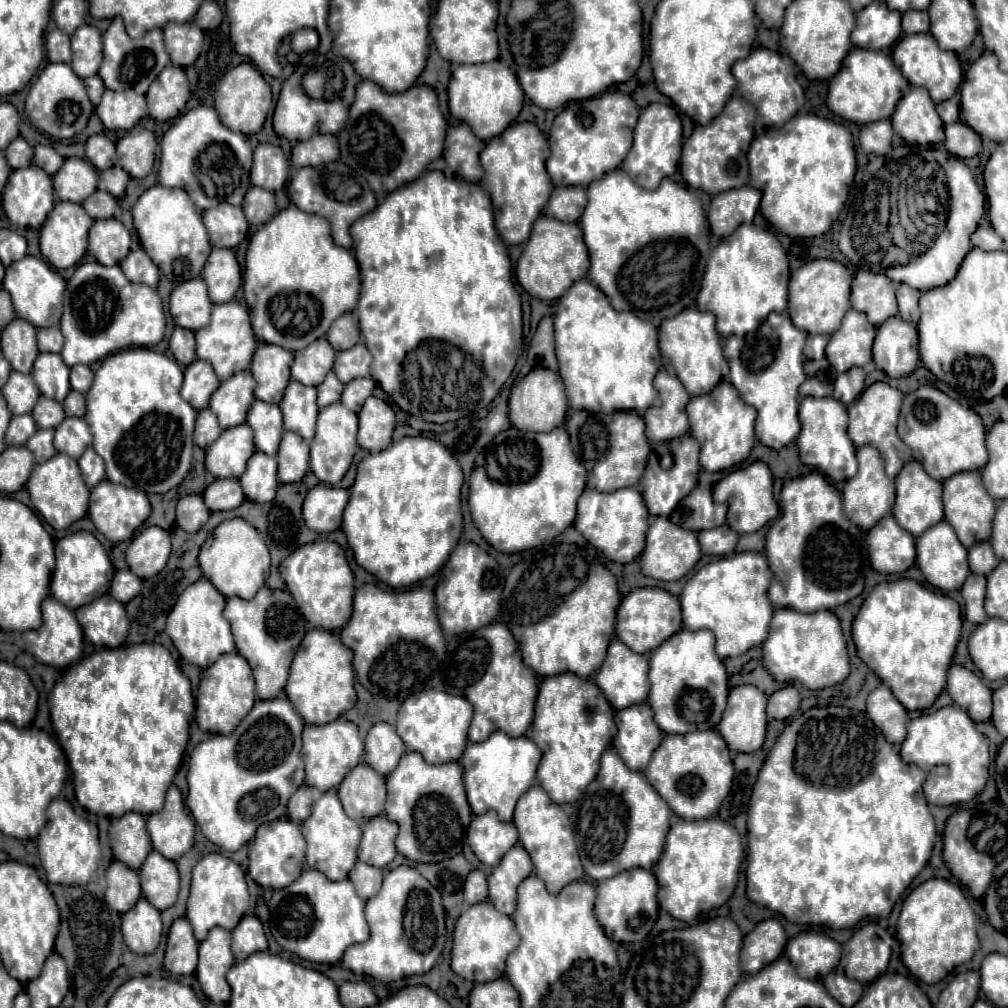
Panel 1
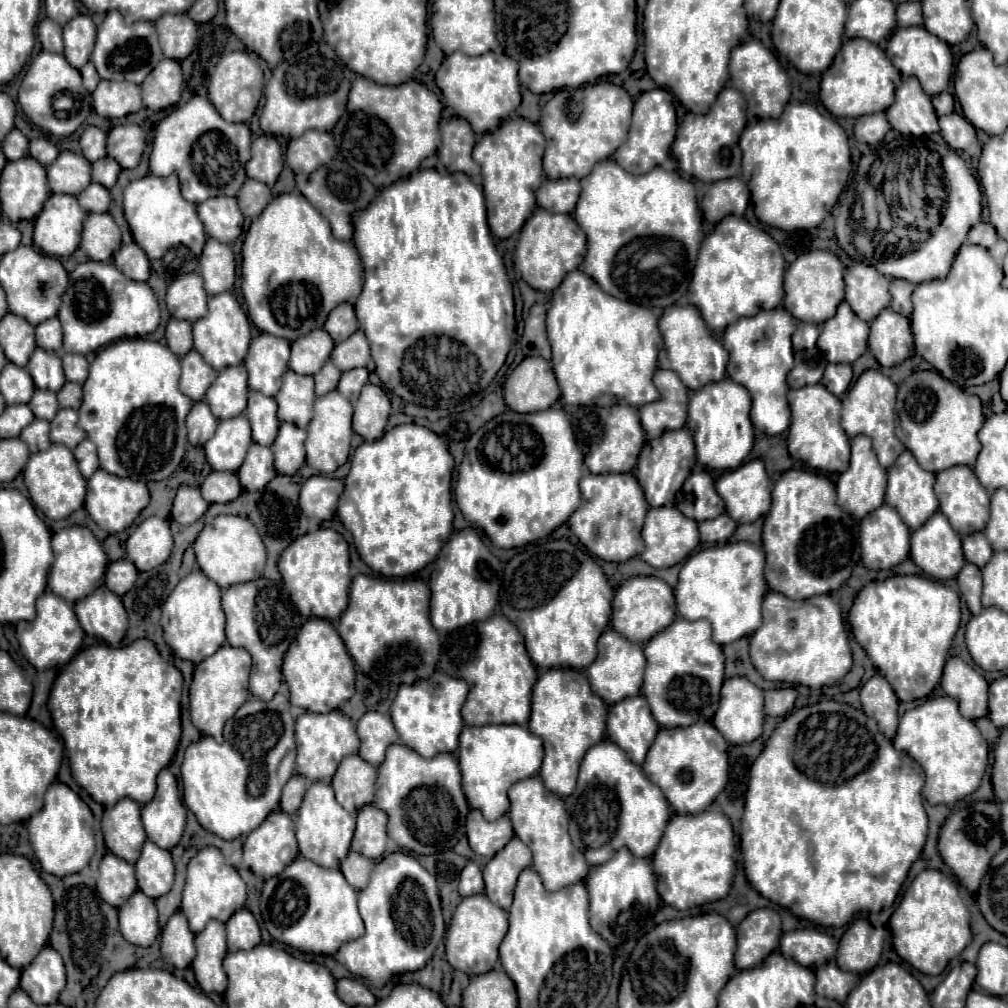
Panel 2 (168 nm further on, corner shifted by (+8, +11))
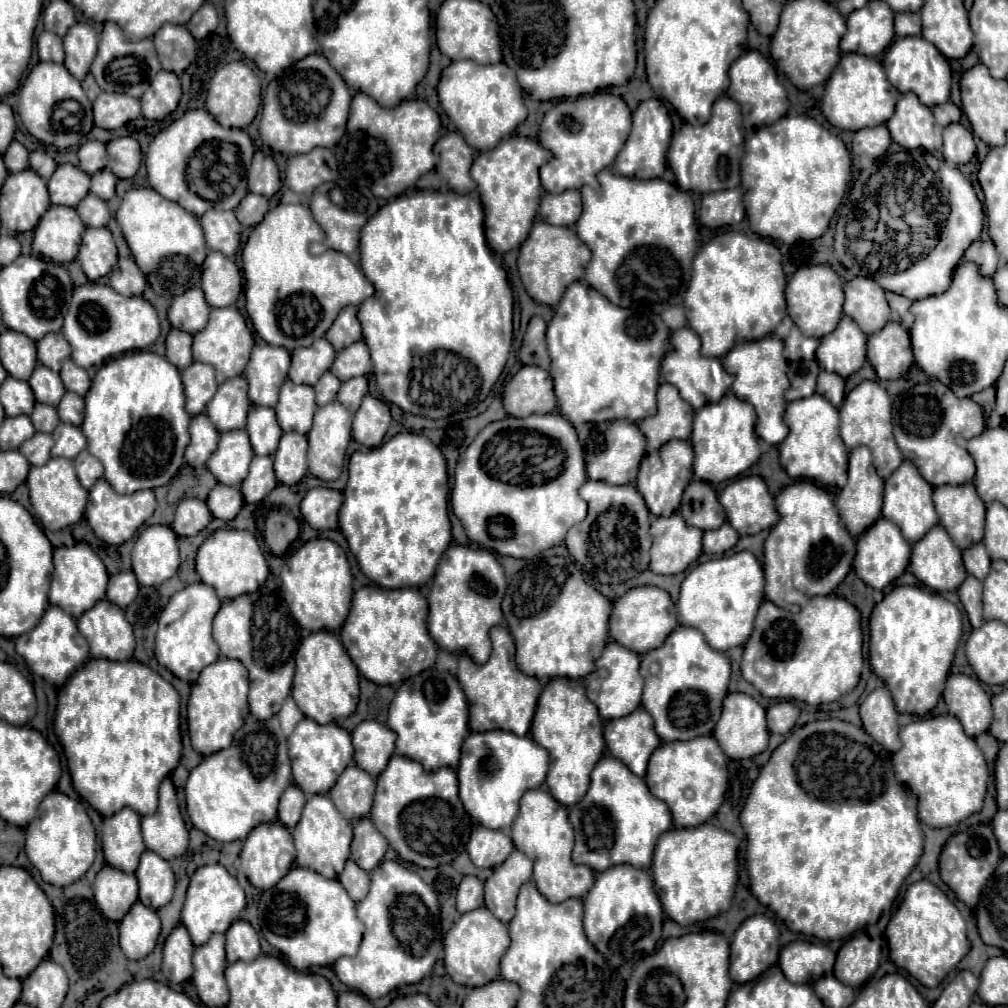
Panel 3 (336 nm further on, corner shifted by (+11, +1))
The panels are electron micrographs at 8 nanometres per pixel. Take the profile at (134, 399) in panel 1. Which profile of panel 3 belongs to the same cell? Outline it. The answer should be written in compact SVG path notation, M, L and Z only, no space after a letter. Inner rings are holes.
M130 352L108 360L94 376L88 394L84 396L86 410L82 432L88 440L88 450L102 462L104 478L120 494L138 490L154 490L168 484L184 464L184 450L188 446L190 416L184 408L184 392L180 370L156 352Z

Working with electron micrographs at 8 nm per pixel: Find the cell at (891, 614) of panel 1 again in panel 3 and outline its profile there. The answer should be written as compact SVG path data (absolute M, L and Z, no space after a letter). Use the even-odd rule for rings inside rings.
M896 586L870 614L870 666L890 690L900 714L928 714L944 690L962 636L962 614L944 596L922 586Z

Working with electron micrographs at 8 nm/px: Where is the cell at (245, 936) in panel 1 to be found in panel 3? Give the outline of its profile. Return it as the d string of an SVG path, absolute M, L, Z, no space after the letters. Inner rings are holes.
M236 920L236 924L232 924L232 928L228 928L228 932L226 932L226 954L228 954L230 964L236 960L248 962L260 954L258 934L248 922Z

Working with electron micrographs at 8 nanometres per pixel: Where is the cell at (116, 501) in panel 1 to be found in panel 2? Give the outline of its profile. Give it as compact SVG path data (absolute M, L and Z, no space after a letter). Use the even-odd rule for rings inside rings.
M99 468L87 482L87 496L85 496L85 508L91 514L91 518L109 534L123 532L127 526L133 524L133 520L139 516L139 512L149 504L149 490L145 482L131 480L131 478L119 478L115 474L107 474L103 468Z

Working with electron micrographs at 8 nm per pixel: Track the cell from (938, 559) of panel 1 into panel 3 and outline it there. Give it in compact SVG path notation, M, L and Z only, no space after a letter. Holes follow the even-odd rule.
M940 524L912 546L910 570L922 584L936 592L958 590L966 578L960 548L956 548Z

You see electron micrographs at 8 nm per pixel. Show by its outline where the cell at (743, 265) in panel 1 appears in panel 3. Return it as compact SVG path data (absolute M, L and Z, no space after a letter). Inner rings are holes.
M736 231L721 232L702 246L692 262L692 280L684 298L684 310L688 326L702 340L704 356L722 358L738 340L756 340L774 332L776 324L786 316L786 276L780 258L780 250L772 242Z

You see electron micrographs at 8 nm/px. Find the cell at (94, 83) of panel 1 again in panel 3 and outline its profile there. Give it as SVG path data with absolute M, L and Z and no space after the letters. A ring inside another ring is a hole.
M88 74L88 76L82 80L82 88L84 88L84 92L86 92L86 96L88 96L90 100L96 100L96 96L102 92L100 86L96 84L96 80L92 80L92 74Z

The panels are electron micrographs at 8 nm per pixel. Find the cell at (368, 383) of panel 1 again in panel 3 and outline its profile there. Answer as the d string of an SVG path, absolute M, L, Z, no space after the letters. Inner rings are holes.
M352 378L342 382L342 388L338 392L338 402L344 404L350 412L356 412L360 408L360 402L368 390L368 380L362 378Z

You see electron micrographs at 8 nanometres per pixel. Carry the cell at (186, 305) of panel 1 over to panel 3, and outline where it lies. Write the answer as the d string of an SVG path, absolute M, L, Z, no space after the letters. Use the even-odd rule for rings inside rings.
M190 288L172 300L168 308L168 320L174 328L196 334L206 326L208 312L210 306L204 300L204 292L200 288Z

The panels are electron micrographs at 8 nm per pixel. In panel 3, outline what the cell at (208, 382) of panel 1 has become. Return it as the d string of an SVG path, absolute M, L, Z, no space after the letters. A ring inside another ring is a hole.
M194 362L182 370L182 384L186 394L186 410L190 416L204 412L206 402L216 392L214 368L202 362Z

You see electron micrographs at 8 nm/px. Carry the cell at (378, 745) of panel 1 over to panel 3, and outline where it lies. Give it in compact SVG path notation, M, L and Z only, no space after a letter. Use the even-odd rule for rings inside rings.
M364 720L356 726L351 736L356 750L355 763L368 774L378 776L394 754L396 734L376 720Z

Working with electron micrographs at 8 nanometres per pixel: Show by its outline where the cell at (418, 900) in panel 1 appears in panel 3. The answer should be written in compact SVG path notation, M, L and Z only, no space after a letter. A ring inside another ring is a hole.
M384 860L370 874L370 892L356 904L358 918L366 926L360 950L356 956L338 958L334 972L346 986L374 1000L404 984L420 982L432 970L442 950L442 928L436 892L416 872Z

